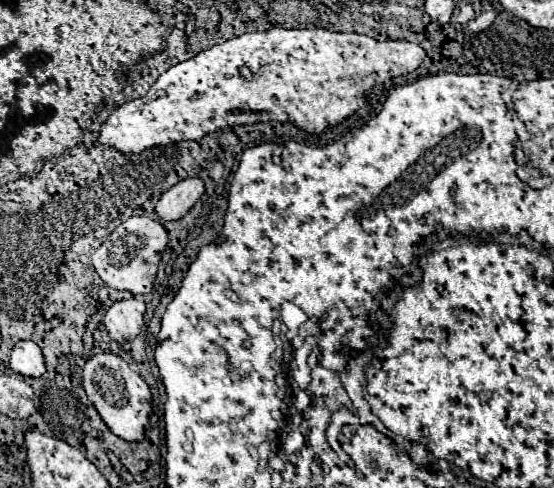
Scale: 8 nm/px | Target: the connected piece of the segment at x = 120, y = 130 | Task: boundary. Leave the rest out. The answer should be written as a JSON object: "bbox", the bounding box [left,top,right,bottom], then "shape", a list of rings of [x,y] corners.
{"bbox":[98,29,426,153],"shape":[[[270,29],[264,33],[246,33],[164,71],[144,97],[124,103],[110,115],[102,125],[98,143],[110,145],[122,153],[138,153],[168,145],[170,141],[200,139],[226,125],[248,125],[256,121],[290,121],[308,133],[320,133],[362,107],[366,101],[360,97],[374,83],[412,73],[424,59],[426,53],[418,43],[376,41],[358,33],[334,33],[328,29]]]}

